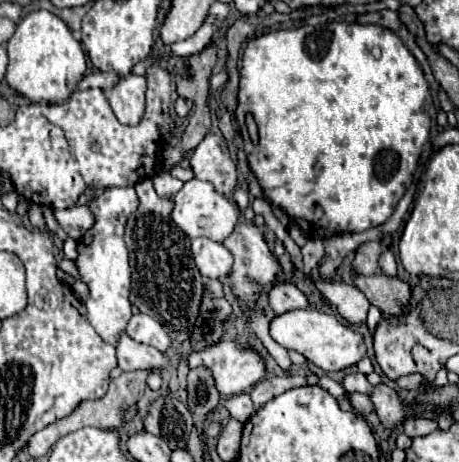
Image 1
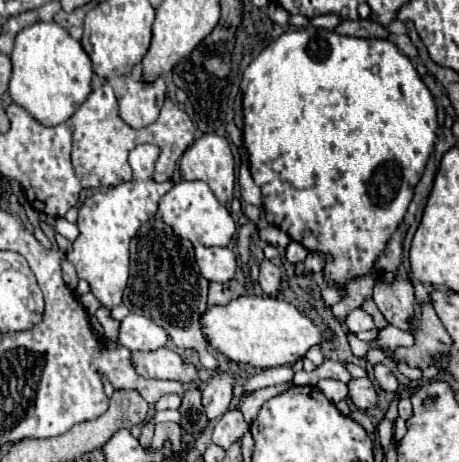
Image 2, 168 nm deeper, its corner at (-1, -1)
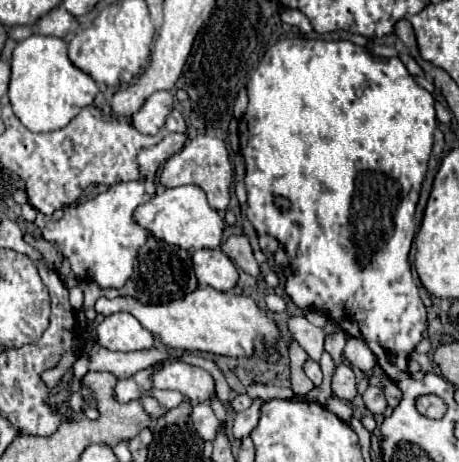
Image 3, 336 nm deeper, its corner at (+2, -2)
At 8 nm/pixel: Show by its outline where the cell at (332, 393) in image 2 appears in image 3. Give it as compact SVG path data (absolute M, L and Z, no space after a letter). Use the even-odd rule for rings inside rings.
M307 361L305 363L305 373L307 373L307 377L313 381L313 385L315 387L319 387L321 385L321 381L323 381L323 375L321 375L321 369L319 369L319 363L315 363L315 361Z

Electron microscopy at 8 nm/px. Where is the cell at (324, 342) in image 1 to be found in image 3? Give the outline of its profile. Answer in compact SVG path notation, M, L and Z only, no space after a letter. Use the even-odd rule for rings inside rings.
M205 287L167 305L141 305L131 297L117 297L113 301L107 297L99 297L95 303L95 311L103 315L129 311L139 319L139 323L145 329L149 329L155 337L159 337L167 347L173 347L179 351L205 351L205 353L215 353L215 355L225 355L235 359L239 357L249 359L257 353L261 345L265 351L265 359L269 363L279 361L277 343L281 339L281 329L271 319L271 315L247 295L223 293L223 291Z

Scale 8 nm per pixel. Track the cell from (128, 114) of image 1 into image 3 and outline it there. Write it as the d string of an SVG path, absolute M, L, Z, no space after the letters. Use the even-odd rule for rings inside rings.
M157 91L131 117L131 125L141 133L155 135L163 127L165 117L169 115L171 109L173 109L173 95L169 91Z

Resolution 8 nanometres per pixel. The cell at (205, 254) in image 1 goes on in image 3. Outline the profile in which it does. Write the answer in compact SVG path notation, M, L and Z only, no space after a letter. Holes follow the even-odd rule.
M199 249L193 253L193 267L199 285L209 285L217 291L231 291L237 283L237 267L221 249Z

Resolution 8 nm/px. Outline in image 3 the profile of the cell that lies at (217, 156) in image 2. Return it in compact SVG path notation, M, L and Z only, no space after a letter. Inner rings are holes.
M197 135L195 139L187 141L185 147L175 153L163 167L161 183L165 187L177 187L177 185L199 185L209 199L209 205L217 211L225 211L229 205L229 187L233 179L233 169L229 163L229 153L219 137L211 135Z

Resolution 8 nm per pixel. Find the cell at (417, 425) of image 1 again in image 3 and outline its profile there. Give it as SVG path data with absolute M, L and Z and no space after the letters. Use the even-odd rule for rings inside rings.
M371 377L371 385L379 385L379 387L383 387L389 407L393 407L393 409L397 407L397 403L401 401L401 391L399 391L399 387L397 387L397 385L389 383L389 381L387 381L387 377Z

